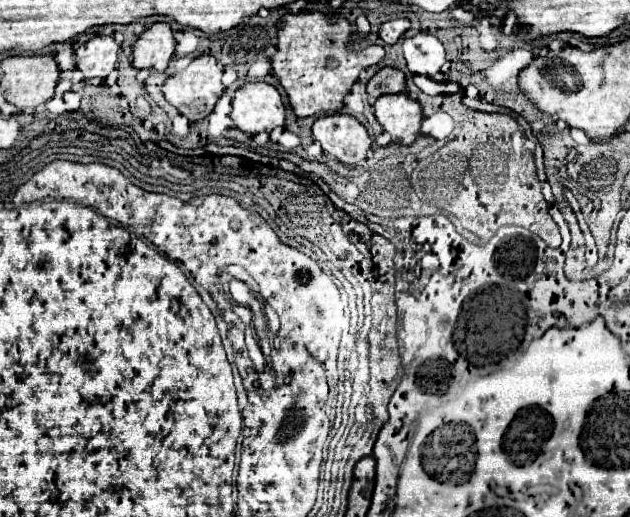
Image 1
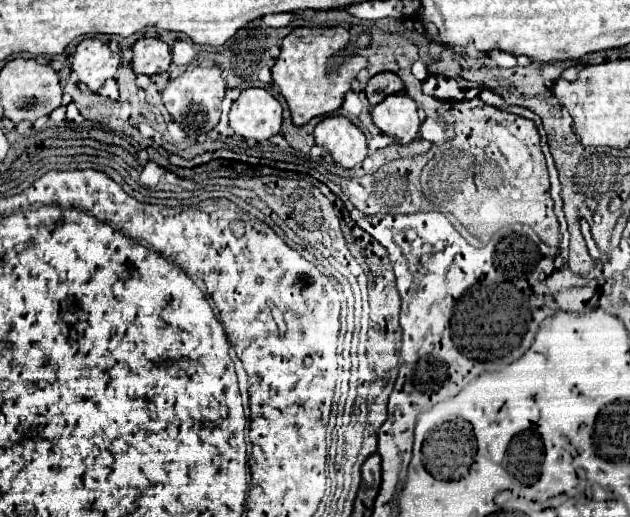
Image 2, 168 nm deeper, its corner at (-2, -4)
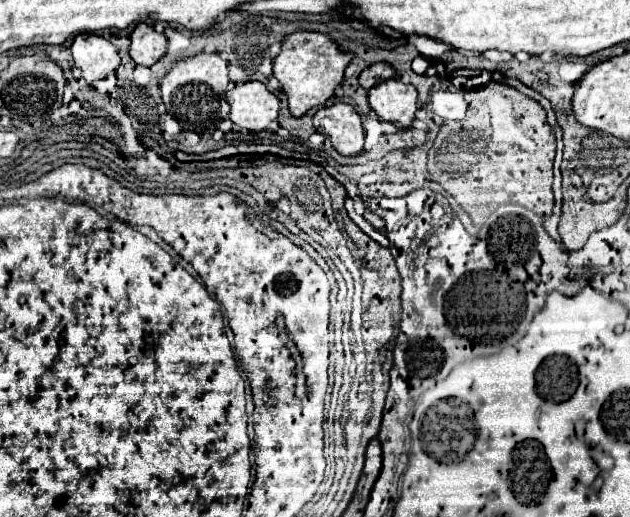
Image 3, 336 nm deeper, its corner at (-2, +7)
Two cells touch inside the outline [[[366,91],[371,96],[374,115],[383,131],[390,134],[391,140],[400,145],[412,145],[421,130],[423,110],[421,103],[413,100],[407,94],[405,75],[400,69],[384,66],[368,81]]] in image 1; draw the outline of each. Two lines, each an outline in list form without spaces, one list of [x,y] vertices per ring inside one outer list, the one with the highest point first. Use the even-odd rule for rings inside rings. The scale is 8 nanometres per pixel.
[[[384,66],[368,81],[366,91],[372,101],[381,95],[407,92],[405,75],[400,69]]]
[[[403,92],[381,95],[372,104],[377,122],[392,136],[392,142],[409,146],[416,141],[423,118],[421,103]]]

